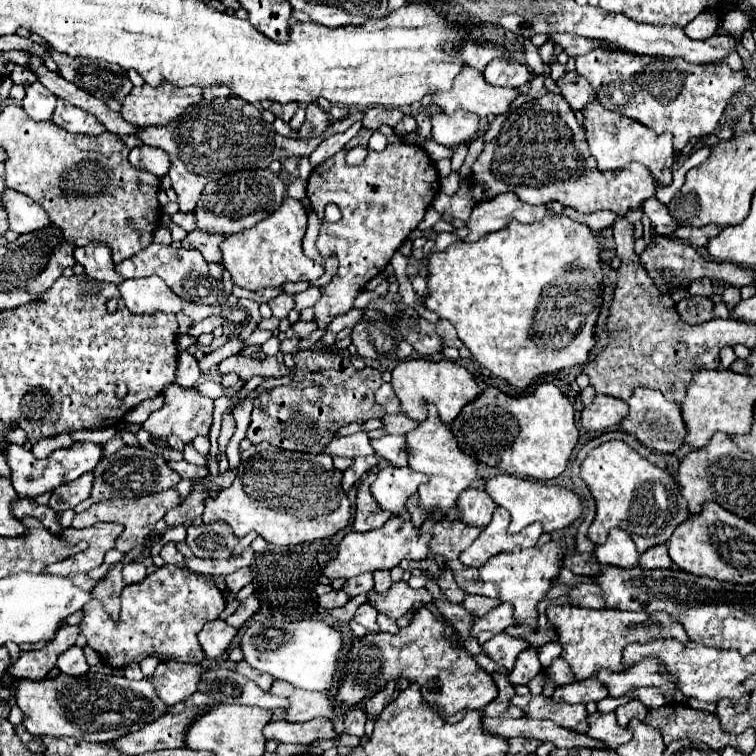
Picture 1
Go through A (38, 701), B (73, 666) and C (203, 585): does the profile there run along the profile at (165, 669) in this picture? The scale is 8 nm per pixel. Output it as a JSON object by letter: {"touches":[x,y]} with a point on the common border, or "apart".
{"A":{"touches":[156,692]},"B":"apart","C":{"touches":[180,662]}}

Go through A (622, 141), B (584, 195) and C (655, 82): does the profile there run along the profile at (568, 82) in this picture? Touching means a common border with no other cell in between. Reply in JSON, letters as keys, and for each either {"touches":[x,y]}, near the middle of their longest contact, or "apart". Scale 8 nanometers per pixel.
{"A":{"touches":[588,104]},"B":{"touches":[567,103]},"C":{"touches":[589,83]}}

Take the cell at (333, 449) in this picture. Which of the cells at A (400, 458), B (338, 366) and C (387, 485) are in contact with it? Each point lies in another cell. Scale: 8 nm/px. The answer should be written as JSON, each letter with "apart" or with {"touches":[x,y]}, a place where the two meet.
{"A":{"touches":[372,446]},"B":{"touches":[328,444]},"C":"apart"}

